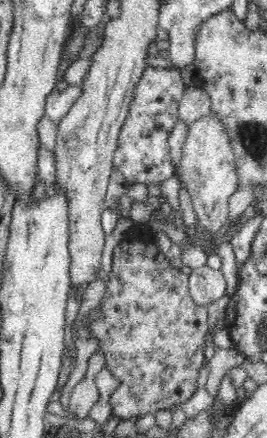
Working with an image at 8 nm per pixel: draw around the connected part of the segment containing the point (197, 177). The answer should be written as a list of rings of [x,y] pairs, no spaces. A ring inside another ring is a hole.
[[[210,115],[201,117],[188,125],[186,141],[178,152],[182,179],[192,197],[194,212],[199,224],[207,231],[220,231],[229,219],[230,196],[238,189],[237,167],[231,141],[220,120]]]

